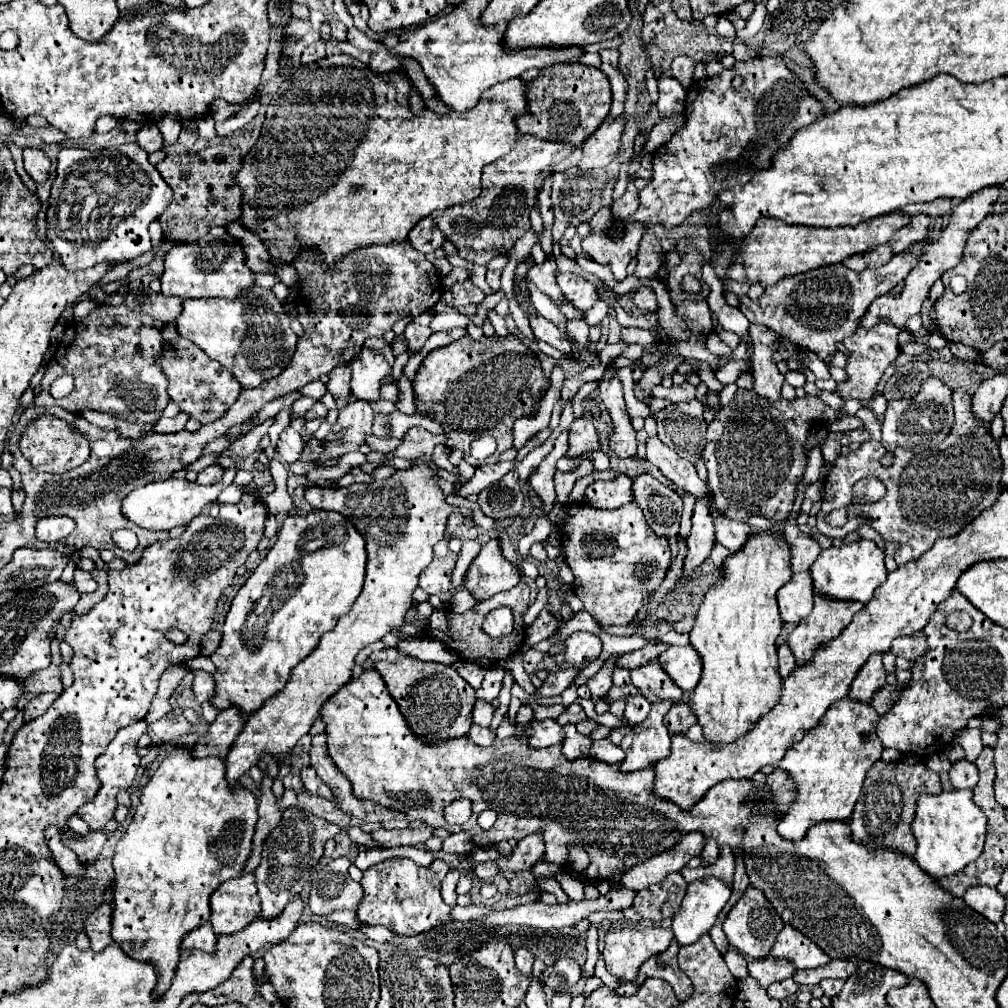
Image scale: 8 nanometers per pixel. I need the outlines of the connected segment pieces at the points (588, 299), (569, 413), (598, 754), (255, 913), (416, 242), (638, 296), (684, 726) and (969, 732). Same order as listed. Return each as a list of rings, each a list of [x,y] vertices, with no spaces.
[[[558,274],[556,280],[564,292],[564,298],[582,312],[590,310],[600,300],[594,290],[594,284],[578,274]]]
[[[569,400],[568,403],[563,408],[562,416],[560,418],[557,430],[554,430],[554,432],[552,432],[552,434],[556,434],[556,436],[554,436],[554,440],[558,437],[558,434],[560,434],[560,432],[569,429],[573,420],[574,413],[572,407],[572,400]]]
[[[608,738],[594,741],[590,749],[590,754],[593,758],[608,764],[622,762],[625,758],[625,753],[620,746],[611,743]]]
[[[242,874],[236,880],[226,880],[224,884],[220,884],[220,888],[210,898],[210,908],[212,908],[210,924],[218,936],[236,934],[252,920],[256,920],[260,916],[260,898],[256,894],[254,874]]]
[[[424,218],[420,220],[420,224],[416,224],[416,228],[412,228],[412,232],[408,234],[408,242],[416,250],[426,254],[440,248],[444,242],[444,236],[440,234],[440,230],[436,230],[436,224],[430,218]]]
[[[640,286],[638,292],[634,294],[634,304],[638,308],[644,308],[648,312],[656,312],[658,310],[658,302],[656,302],[656,294],[652,288],[648,286]]]
[[[686,702],[672,706],[664,716],[664,726],[670,734],[686,734],[692,724],[696,724],[696,716],[690,712],[690,706]]]
[[[964,728],[964,730],[960,730],[958,734],[956,734],[956,738],[958,738],[958,744],[964,748],[964,752],[966,752],[966,760],[968,762],[974,762],[976,758],[978,758],[978,754],[980,754],[980,750],[984,748],[982,746],[982,740],[980,740],[980,730],[972,730],[972,728]]]

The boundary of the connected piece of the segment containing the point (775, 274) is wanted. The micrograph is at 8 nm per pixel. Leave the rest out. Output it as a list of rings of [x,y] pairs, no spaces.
[[[902,210],[860,222],[856,228],[808,228],[808,226],[790,226],[776,218],[760,218],[754,230],[738,246],[734,254],[734,264],[728,268],[726,276],[730,280],[760,284],[764,288],[776,284],[784,276],[796,276],[824,264],[838,264],[854,254],[868,252],[880,244],[886,244],[890,236],[908,226],[910,216]]]

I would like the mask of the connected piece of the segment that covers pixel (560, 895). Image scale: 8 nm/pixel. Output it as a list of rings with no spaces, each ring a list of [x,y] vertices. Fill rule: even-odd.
[[[550,876],[550,878],[536,878],[536,888],[538,888],[538,890],[542,890],[542,892],[550,892],[550,894],[554,894],[554,896],[558,898],[558,902],[560,902],[560,904],[568,902],[566,892],[560,888],[560,884],[556,882],[556,878],[554,878],[554,876]]]

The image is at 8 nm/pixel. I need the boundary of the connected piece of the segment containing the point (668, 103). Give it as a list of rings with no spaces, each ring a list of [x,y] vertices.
[[[660,74],[658,92],[660,92],[660,98],[658,98],[656,106],[658,106],[658,112],[662,114],[662,120],[670,118],[672,114],[684,112],[684,108],[686,108],[686,104],[684,104],[686,90],[674,78],[668,78],[668,76]]]

